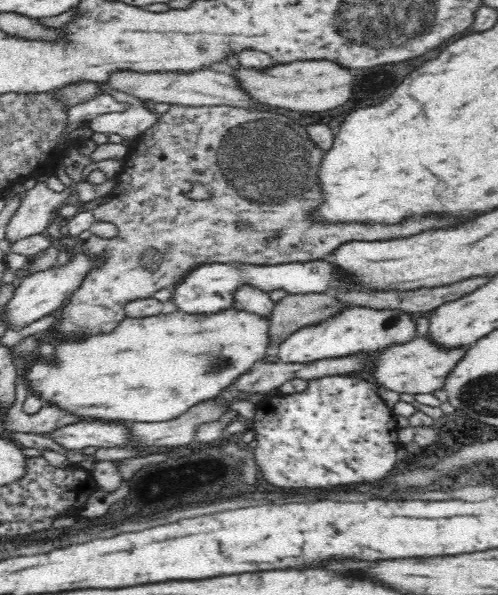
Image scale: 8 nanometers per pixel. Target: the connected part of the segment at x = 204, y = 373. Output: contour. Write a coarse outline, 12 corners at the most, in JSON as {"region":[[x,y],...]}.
{"region":[[249,312],[124,317],[24,380],[82,421],[167,422],[266,354]]}

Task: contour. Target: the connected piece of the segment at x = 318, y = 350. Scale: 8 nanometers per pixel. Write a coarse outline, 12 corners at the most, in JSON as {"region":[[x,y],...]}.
{"region":[[345,308],[293,332],[279,361],[370,354],[418,337],[402,309]]}

